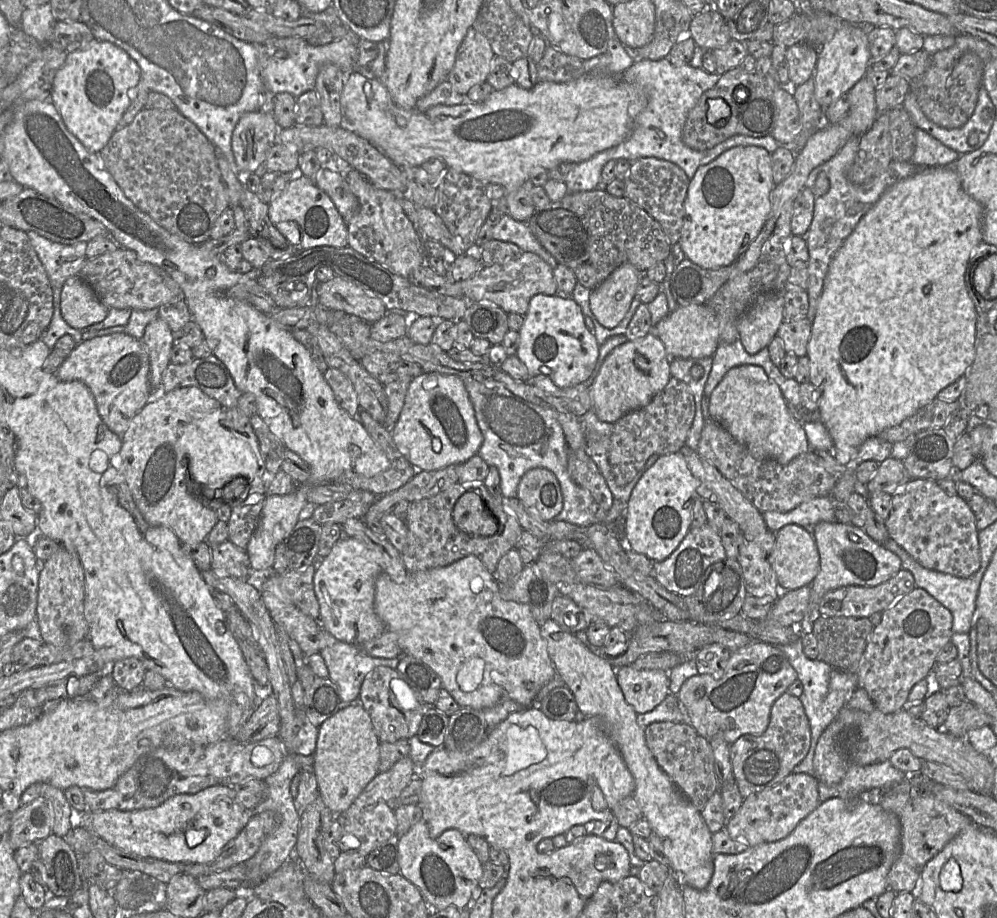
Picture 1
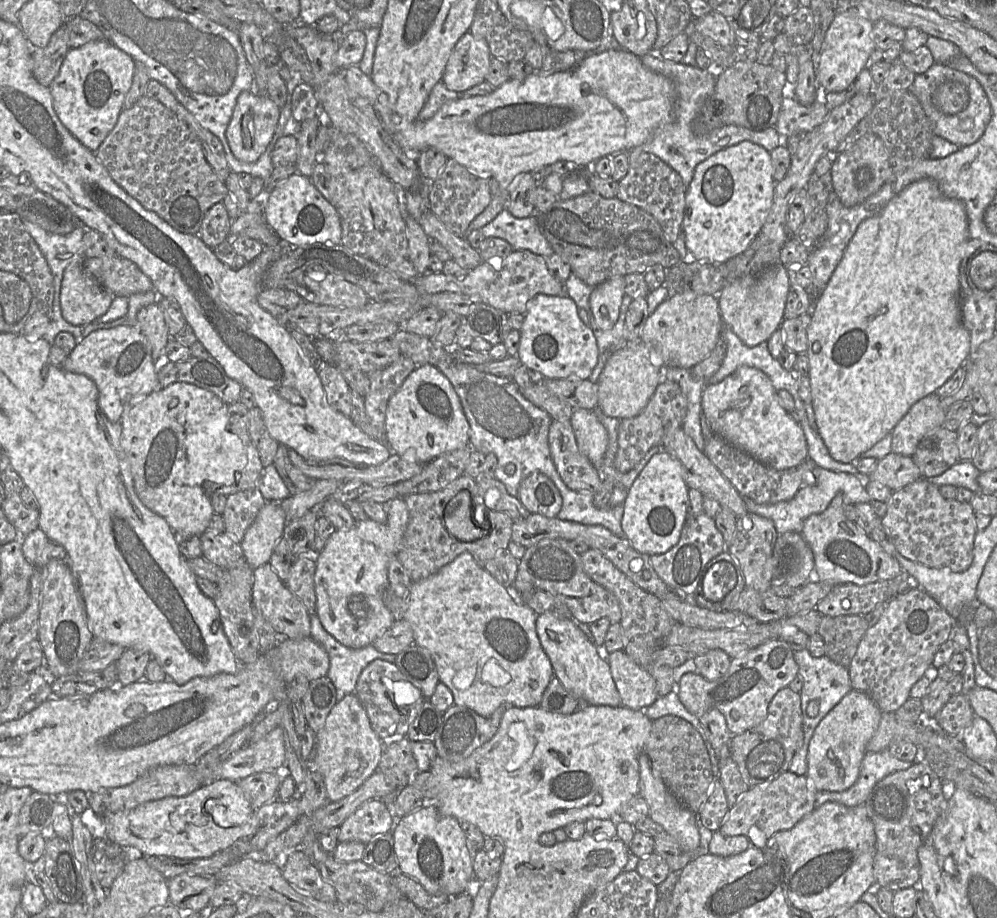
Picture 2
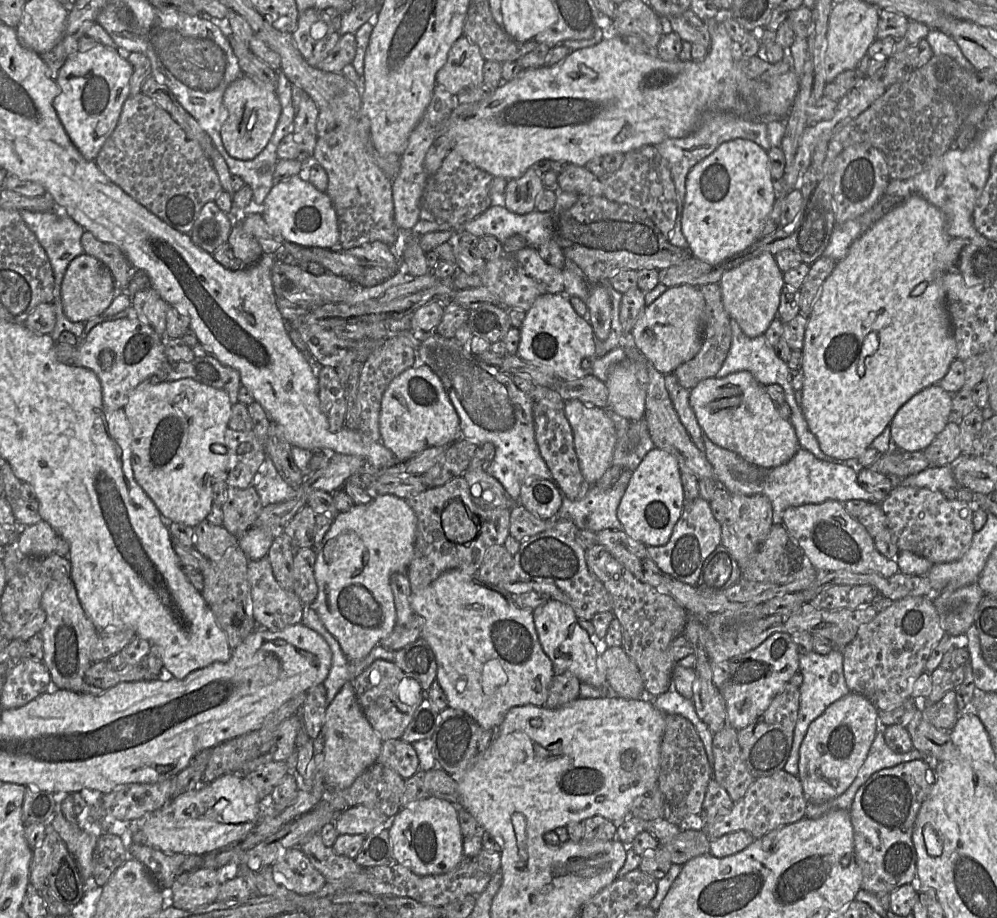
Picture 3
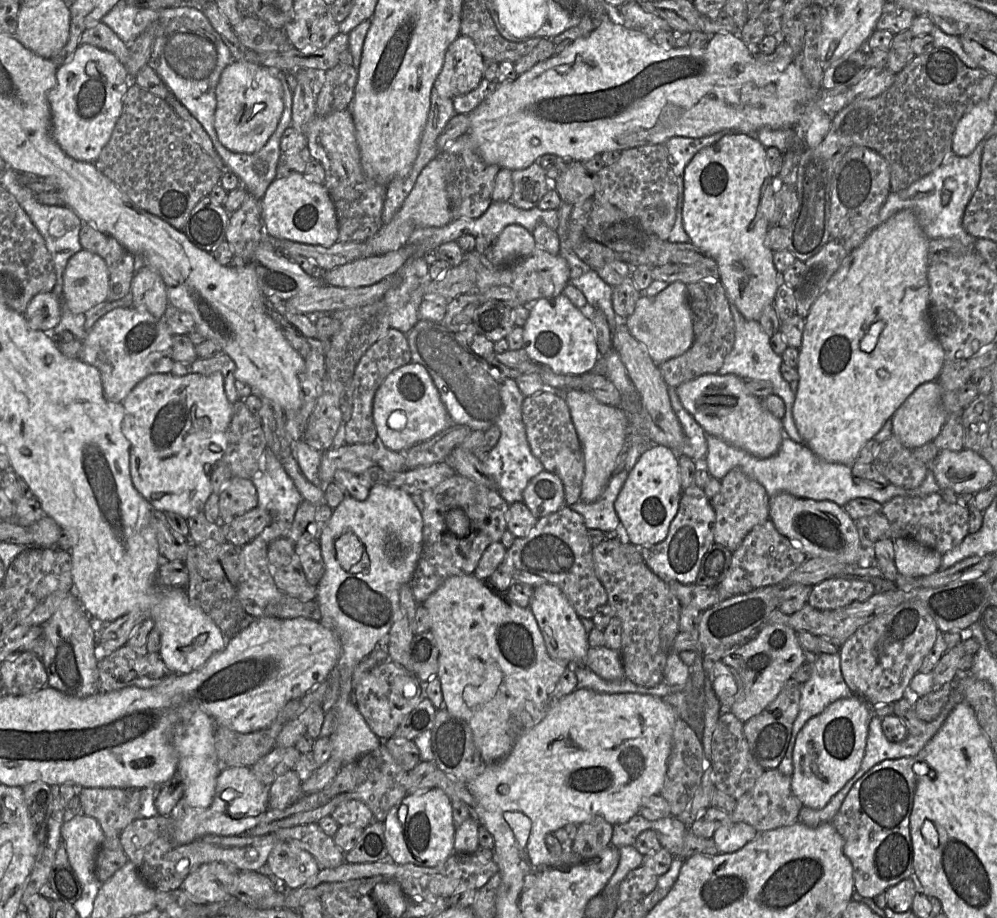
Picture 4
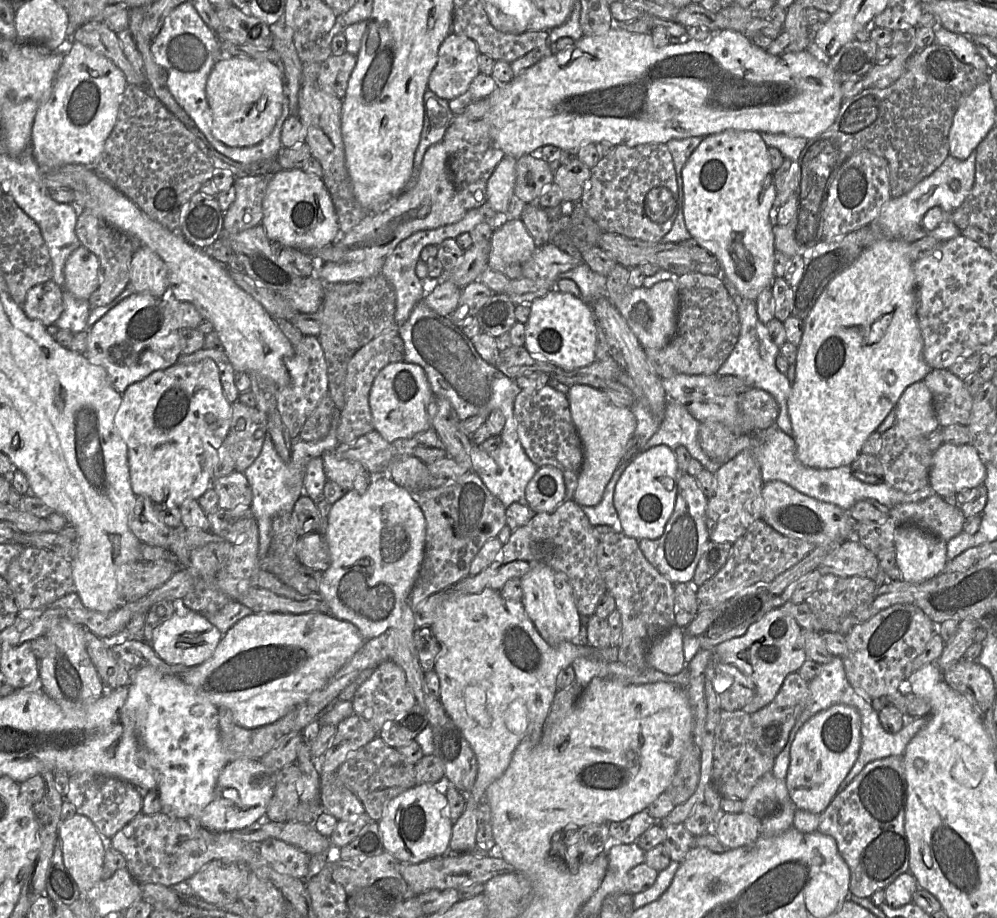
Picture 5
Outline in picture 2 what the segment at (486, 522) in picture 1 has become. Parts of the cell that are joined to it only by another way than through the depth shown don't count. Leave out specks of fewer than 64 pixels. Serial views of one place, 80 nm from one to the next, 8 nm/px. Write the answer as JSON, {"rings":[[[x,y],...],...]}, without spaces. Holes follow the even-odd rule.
{"rings":[[[469,491],[458,492],[446,505],[444,525],[456,539],[470,542],[488,533],[488,526],[481,527],[473,521],[472,498]]]}

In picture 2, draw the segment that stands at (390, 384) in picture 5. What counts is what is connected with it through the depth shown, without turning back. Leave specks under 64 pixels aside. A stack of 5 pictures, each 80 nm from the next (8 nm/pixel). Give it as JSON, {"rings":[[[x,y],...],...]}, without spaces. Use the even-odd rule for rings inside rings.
{"rings":[[[429,364],[415,368],[389,399],[385,434],[392,453],[422,464],[444,452],[470,446],[469,423],[457,393],[449,379]]]}

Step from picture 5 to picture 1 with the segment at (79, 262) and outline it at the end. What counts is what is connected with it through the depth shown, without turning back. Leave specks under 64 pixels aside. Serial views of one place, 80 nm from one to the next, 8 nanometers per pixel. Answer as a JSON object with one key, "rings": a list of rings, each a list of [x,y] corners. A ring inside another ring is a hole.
{"rings":[[[75,275],[69,277],[63,285],[60,312],[69,326],[82,330],[101,322],[108,314],[108,308],[99,300],[91,287]]]}

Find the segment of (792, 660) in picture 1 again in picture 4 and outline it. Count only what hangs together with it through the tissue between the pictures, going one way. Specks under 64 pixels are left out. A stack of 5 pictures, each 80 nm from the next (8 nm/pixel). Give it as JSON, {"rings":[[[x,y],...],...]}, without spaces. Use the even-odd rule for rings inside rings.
{"rings":[[[840,651],[835,654],[821,653],[818,659],[811,664],[811,675],[808,681],[802,684],[801,699],[799,706],[799,713],[794,721],[791,739],[786,751],[786,754],[782,761],[780,762],[777,769],[786,776],[791,776],[793,774],[793,751],[796,743],[796,738],[801,729],[804,727],[805,723],[812,717],[820,714],[824,709],[833,703],[834,701],[847,698],[852,695],[850,688],[845,682],[840,665]]]}

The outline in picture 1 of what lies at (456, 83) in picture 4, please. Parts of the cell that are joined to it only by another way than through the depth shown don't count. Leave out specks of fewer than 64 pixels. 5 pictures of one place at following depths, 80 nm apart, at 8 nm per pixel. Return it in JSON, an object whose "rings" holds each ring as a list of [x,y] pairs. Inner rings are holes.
{"rings":[[[470,27],[447,77],[452,88],[460,94],[467,94],[472,87],[485,82],[494,56],[487,38]]]}

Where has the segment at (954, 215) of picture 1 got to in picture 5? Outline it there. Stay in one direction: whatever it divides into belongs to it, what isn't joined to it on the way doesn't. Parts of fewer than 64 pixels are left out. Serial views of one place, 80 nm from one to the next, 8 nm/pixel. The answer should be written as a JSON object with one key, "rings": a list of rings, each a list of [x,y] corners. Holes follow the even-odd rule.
{"rings":[[[881,238],[867,247],[860,256],[825,287],[814,307],[804,319],[804,332],[796,359],[796,377],[788,398],[788,413],[792,425],[792,437],[796,445],[796,457],[805,466],[816,469],[831,469],[850,466],[861,453],[870,434],[875,432],[887,415],[896,407],[901,395],[911,384],[923,381],[933,370],[923,357],[923,339],[917,319],[916,281],[913,271],[914,261],[910,258],[910,244],[903,240]]]}

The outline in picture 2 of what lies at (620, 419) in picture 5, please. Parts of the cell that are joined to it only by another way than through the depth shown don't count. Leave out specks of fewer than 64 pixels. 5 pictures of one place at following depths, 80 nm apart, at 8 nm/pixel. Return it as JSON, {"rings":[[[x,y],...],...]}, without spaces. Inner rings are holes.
{"rings":[[[574,409],[570,423],[580,452],[601,472],[608,445],[607,431],[592,410]]]}

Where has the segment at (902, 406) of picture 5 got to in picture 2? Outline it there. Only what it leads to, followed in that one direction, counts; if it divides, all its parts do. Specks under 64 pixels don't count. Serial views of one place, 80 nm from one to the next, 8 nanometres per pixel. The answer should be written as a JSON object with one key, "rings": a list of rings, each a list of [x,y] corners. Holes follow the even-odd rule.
{"rings":[[[932,393],[914,403],[892,430],[891,451],[911,456],[919,442],[931,430],[942,427],[946,412],[940,406],[940,397]]]}

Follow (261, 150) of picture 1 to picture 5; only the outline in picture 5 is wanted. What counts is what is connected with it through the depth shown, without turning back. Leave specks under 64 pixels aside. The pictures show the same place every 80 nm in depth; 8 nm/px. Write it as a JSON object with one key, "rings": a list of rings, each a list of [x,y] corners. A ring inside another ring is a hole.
{"rings":[[[218,60],[207,79],[206,98],[212,112],[212,135],[223,144],[244,148],[259,144],[273,131],[283,111],[283,73],[266,60]]]}

